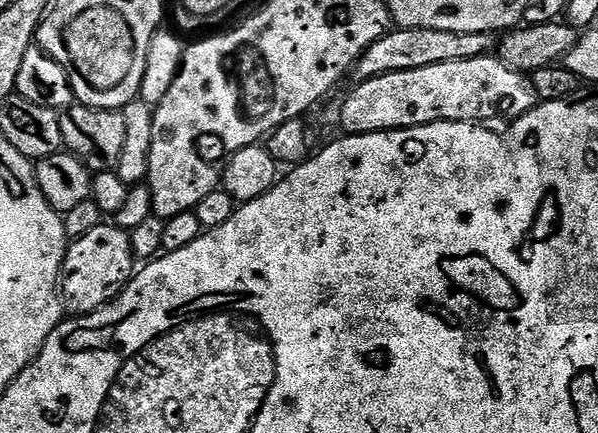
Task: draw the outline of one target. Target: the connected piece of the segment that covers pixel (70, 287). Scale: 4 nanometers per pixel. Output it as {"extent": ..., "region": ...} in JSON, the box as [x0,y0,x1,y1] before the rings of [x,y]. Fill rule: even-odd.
{"extent":[59,224,137,316],"region":[[[114,224],[93,228],[93,232],[74,239],[63,258],[59,273],[59,298],[63,301],[64,311],[71,316],[82,316],[102,310],[125,289],[136,270],[137,259],[131,250],[128,231]]]}

